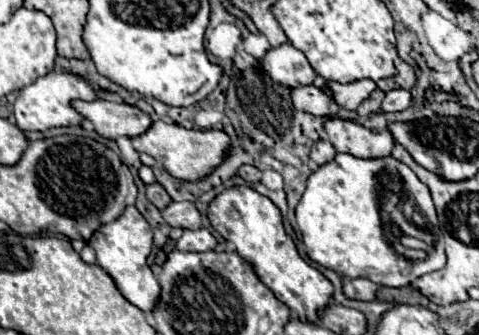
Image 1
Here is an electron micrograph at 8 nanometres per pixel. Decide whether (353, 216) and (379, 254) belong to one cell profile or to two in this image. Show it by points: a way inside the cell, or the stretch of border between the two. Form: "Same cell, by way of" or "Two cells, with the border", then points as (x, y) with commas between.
Same cell, by way of (371, 243), (382, 250)

